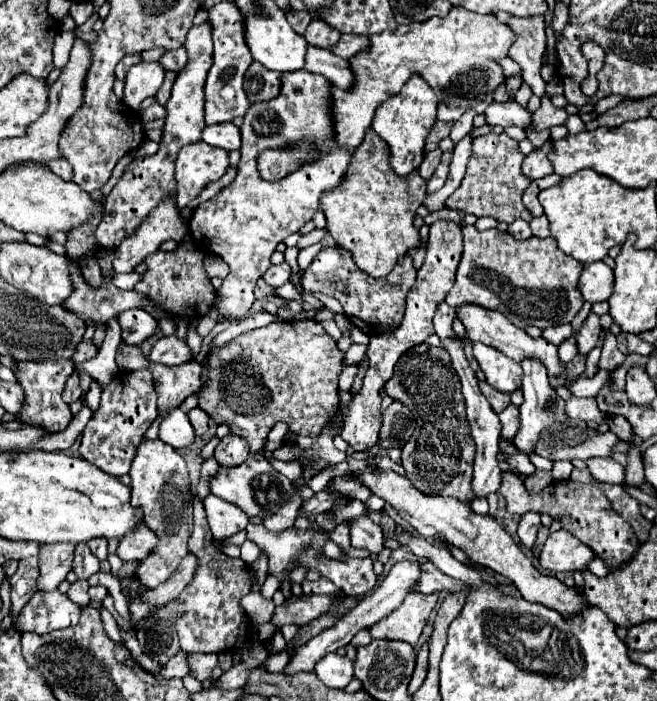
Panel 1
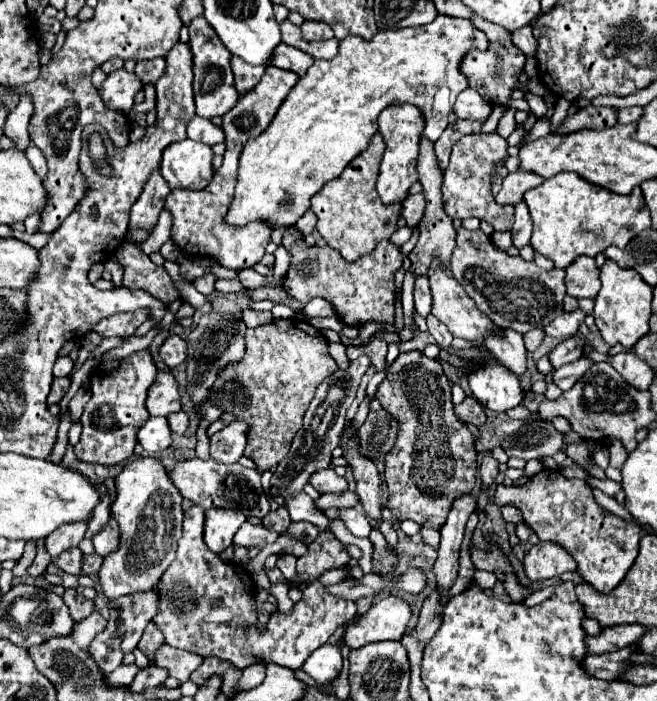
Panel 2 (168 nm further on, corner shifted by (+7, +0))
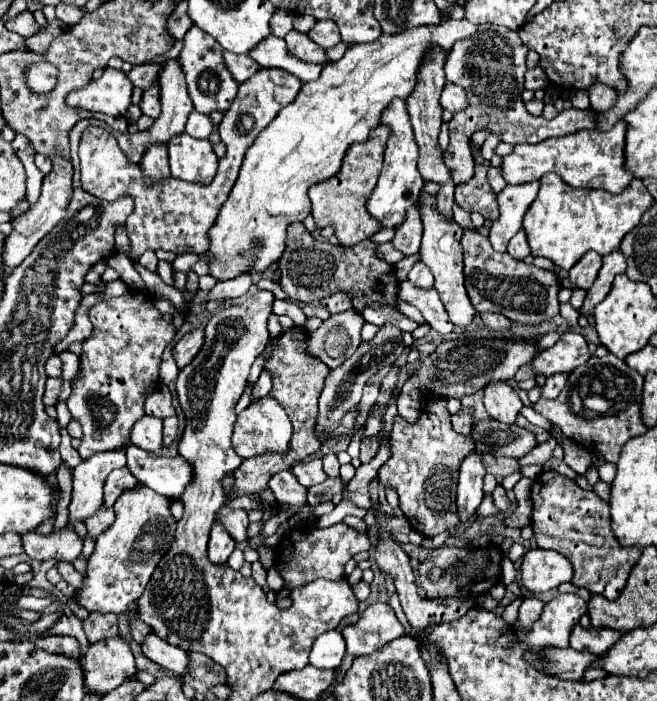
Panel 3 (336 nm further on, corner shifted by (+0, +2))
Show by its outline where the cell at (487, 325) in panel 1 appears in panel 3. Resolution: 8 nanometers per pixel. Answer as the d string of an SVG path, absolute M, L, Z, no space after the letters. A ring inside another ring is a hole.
M421 193L419 203L421 203L421 219L423 219L423 227L425 227L423 241L421 241L421 251L419 251L421 253L421 261L431 269L431 273L435 277L439 297L441 297L447 313L449 313L451 323L455 323L459 327L467 327L467 325L473 323L477 311L471 305L471 299L467 297L467 289L465 289L463 249L461 249L461 243L459 243L461 235L463 235L463 229L455 221L449 221L443 215L437 213L433 195Z

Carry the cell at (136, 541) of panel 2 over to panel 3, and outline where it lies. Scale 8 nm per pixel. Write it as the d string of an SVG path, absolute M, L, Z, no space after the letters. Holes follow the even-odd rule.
M137 483L135 489L123 491L113 505L115 523L111 525L111 531L101 535L95 553L87 561L85 587L77 593L79 605L87 611L125 613L127 607L139 599L157 569L157 563L171 547L171 539L175 539L177 519L171 515L171 503L171 497L159 495L143 483Z

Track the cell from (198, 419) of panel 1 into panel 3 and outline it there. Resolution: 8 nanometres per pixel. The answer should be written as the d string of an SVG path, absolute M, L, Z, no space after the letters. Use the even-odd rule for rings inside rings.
M167 417L163 421L163 435L165 435L165 447L171 445L179 437L179 419L177 417Z

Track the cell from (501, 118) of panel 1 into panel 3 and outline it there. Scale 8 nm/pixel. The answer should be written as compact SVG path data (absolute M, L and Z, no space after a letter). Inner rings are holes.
M447 83L445 89L443 89L443 95L441 95L441 103L443 103L443 107L445 107L447 111L459 113L459 111L467 109L469 99L467 99L467 93L465 93L463 87L459 87L459 85L449 85L449 83Z

